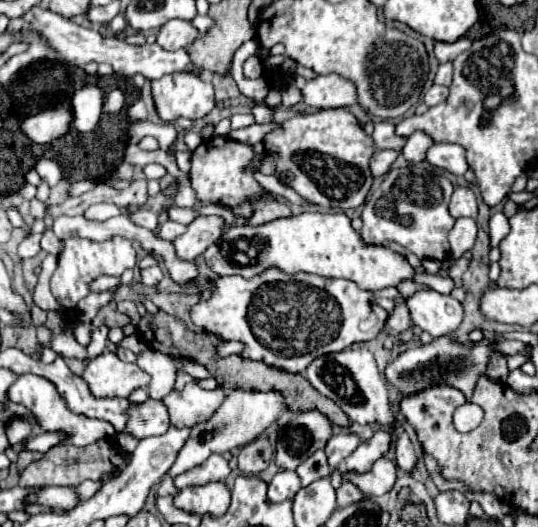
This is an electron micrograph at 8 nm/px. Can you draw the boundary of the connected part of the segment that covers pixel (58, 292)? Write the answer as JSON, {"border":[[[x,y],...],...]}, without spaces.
{"border":[[[69,237],[63,241],[63,251],[59,253],[57,269],[51,277],[51,293],[59,301],[59,305],[73,309],[83,297],[91,293],[89,283],[99,275],[121,277],[125,269],[135,267],[135,249],[133,243],[125,237],[111,237],[107,241],[91,241],[83,237]]]}

